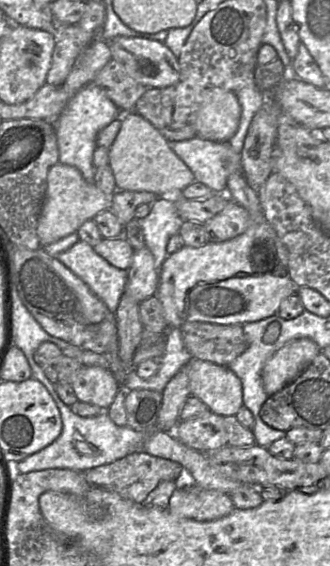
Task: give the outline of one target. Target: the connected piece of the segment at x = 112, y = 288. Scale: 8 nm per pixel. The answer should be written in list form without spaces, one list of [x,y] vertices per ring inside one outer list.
[[[84,241],[76,242],[56,258],[84,281],[111,312],[116,313],[128,270],[112,266]]]

